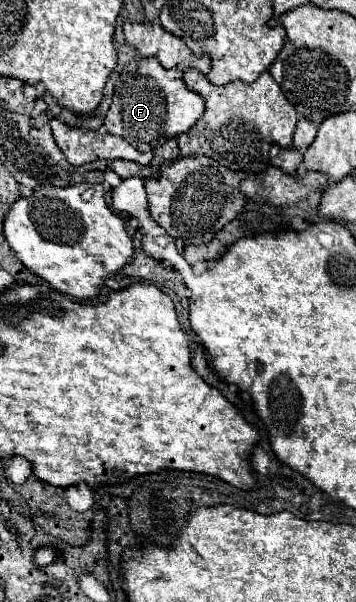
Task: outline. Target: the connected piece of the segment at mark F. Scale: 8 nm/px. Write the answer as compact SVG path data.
M137 58L129 62L119 74L115 74L113 102L105 116L105 128L109 134L125 138L137 150L155 150L169 138L175 138L201 118L205 104L199 94L191 92L183 84L183 72L179 68L165 70L155 58Z

